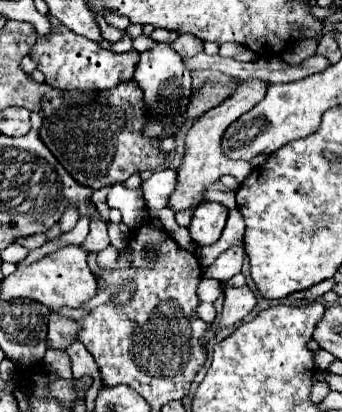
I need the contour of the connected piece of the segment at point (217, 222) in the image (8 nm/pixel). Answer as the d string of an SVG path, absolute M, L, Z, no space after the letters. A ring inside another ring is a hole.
M201 202L191 218L189 224L189 232L191 238L199 244L199 246L207 246L219 240L223 226L227 220L227 208L219 202Z

